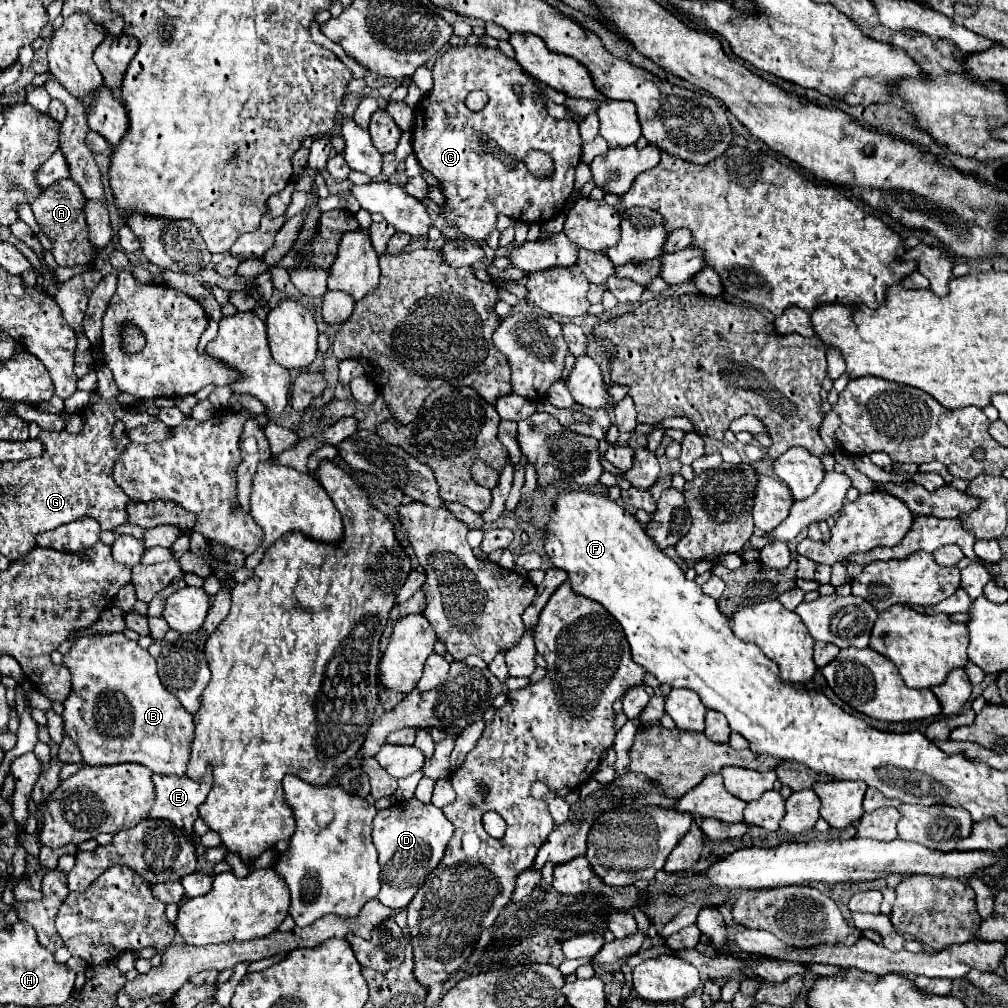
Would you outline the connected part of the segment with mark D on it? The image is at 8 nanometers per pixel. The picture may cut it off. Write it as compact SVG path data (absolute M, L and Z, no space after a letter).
M417 798L395 802L379 810L373 820L373 844L381 864L381 890L377 900L387 908L405 908L419 890L419 884L437 868L451 836L453 826L443 816L441 808L423 804Z

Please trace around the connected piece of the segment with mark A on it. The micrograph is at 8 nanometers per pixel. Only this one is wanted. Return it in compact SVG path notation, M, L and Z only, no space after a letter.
M71 178L59 180L59 184L51 184L43 192L43 196L39 196L39 200L31 202L35 220L41 226L41 232L51 240L51 246L53 246L51 252L59 266L81 264L81 250L87 240L87 224L83 216L83 206L85 206L85 196Z

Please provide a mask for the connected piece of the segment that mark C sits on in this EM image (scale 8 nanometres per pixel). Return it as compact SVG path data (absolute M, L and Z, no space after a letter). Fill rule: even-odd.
M471 44L449 48L435 62L433 80L435 86L427 96L431 110L417 112L417 120L413 126L413 152L419 158L419 164L441 184L441 194L445 196L445 206L441 206L441 214L449 222L449 226L457 228L467 238L481 242L495 228L499 214L527 224L543 224L557 216L565 208L573 192L575 168L581 162L583 140L579 136L577 122L551 118L543 106L545 96L533 84L535 78L529 76L517 60L507 58L501 50ZM515 84L521 84L521 96L513 90ZM473 90L483 90L489 96L489 104L481 112L471 112L465 106L465 98ZM527 150L541 150L549 154L555 162L555 174L551 178L531 176L523 162Z

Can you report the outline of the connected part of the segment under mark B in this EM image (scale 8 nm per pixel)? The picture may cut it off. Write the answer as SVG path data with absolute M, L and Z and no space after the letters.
M123 634L81 636L63 656L63 666L71 674L71 692L63 702L65 734L69 734L79 746L85 764L105 766L119 762L137 762L147 766L155 774L185 774L195 728L193 716L189 712L183 712L179 700L175 700L175 696L171 696L163 688L157 676L155 658L145 648L125 638Z

